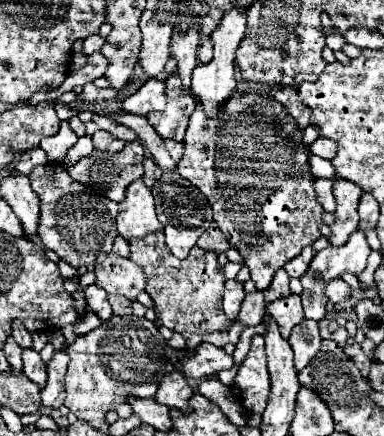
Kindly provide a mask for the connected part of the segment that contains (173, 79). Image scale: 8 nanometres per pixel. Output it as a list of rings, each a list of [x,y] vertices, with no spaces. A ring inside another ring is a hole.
[[[171,75],[165,81],[165,85],[167,85],[167,107],[163,111],[149,113],[147,119],[163,139],[171,137],[175,141],[181,141],[187,129],[187,121],[195,109],[195,99],[193,99],[195,95],[181,87],[181,79],[177,75]],[[171,89],[181,95],[171,95]]]

